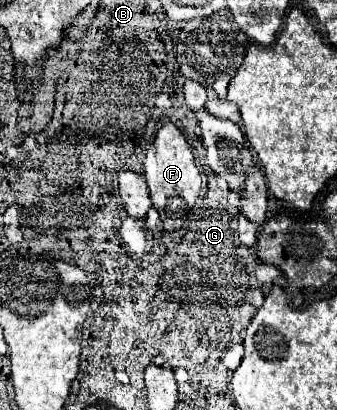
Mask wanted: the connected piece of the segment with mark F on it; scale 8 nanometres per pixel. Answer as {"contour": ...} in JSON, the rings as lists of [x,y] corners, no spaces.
{"contour":[[[166,123],[156,133],[156,139],[144,159],[144,177],[148,181],[152,207],[160,213],[164,231],[180,229],[184,225],[188,209],[194,207],[196,199],[200,197],[202,179],[200,179],[200,171],[194,163],[192,147],[188,145],[184,133],[174,123]]]}

